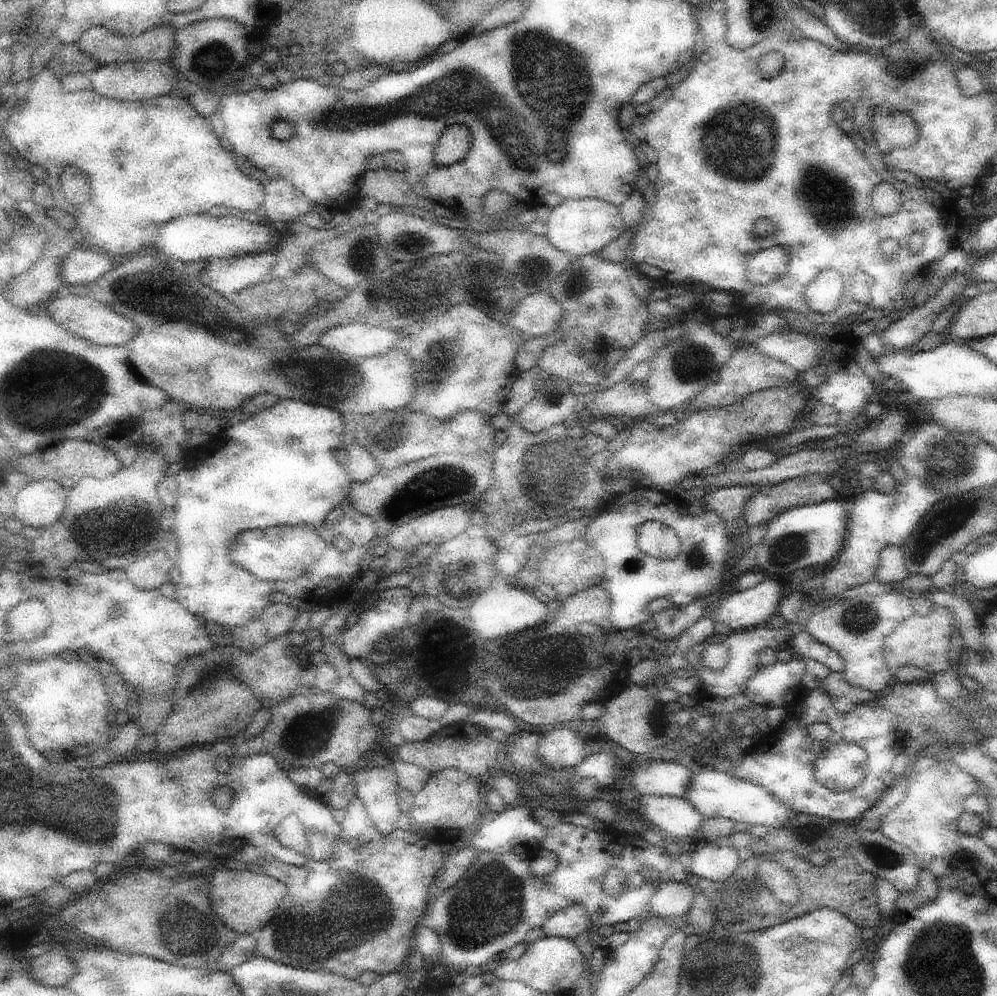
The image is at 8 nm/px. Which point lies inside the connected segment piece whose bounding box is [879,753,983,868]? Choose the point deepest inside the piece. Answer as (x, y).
(925, 821)

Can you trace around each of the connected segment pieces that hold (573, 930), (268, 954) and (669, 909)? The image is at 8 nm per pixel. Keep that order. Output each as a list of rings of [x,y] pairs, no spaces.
[[[581,903],[559,910],[541,926],[545,935],[575,940],[578,934],[593,930],[588,910]]]
[[[354,797],[345,813],[345,817],[340,821],[342,825],[342,832],[340,838],[335,842],[336,852],[338,856],[332,860],[332,866],[326,861],[315,861],[314,859],[308,859],[305,865],[301,867],[288,866],[288,864],[276,860],[272,854],[263,850],[254,850],[254,848],[248,848],[248,852],[242,852],[242,856],[238,856],[240,860],[246,860],[246,862],[254,862],[258,866],[262,866],[264,870],[268,870],[268,874],[280,882],[283,882],[287,886],[286,898],[282,900],[282,906],[278,908],[278,912],[274,915],[274,918],[270,920],[268,924],[261,930],[262,936],[257,940],[256,955],[262,955],[266,958],[281,962],[285,965],[300,966],[301,969],[324,969],[332,971],[349,979],[358,979],[358,977],[366,970],[371,970],[380,974],[380,976],[389,975],[391,972],[396,972],[404,966],[408,954],[411,954],[413,947],[414,936],[416,935],[416,923],[424,919],[430,909],[430,899],[435,893],[435,885],[439,880],[439,874],[446,863],[446,856],[440,850],[440,844],[434,842],[428,836],[423,835],[416,828],[405,831],[402,829],[394,829],[388,836],[384,836],[371,821],[369,814],[367,813],[364,803],[358,798]]]
[[[693,881],[660,882],[658,892],[653,894],[651,909],[654,915],[661,917],[687,916],[695,901],[695,884]]]

